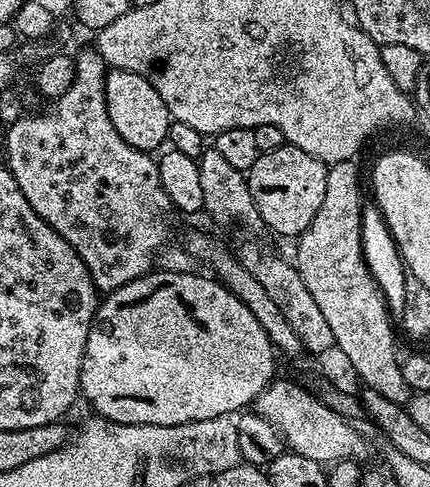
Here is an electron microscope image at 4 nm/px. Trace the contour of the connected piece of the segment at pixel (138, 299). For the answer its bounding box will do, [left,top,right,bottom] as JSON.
[79,271,276,427]

